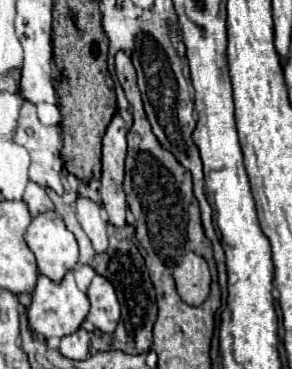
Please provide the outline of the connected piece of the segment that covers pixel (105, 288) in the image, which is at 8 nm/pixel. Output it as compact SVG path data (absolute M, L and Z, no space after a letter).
M96 274L88 286L90 312L88 320L102 332L114 332L120 320L120 304L114 292L114 286L100 274Z

